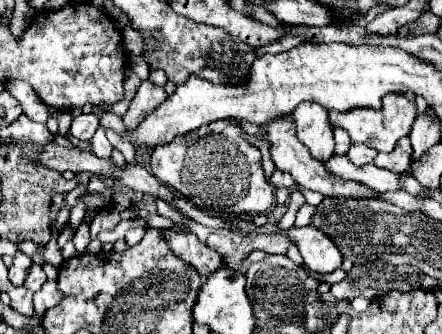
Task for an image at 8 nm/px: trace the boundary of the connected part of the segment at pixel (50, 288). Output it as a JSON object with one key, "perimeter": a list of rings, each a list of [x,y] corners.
{"perimeter":[[[45,281],[43,287],[35,293],[35,311],[39,315],[43,315],[47,309],[55,307],[57,303],[61,303],[61,299],[63,299],[63,295],[57,289],[55,281]]]}

